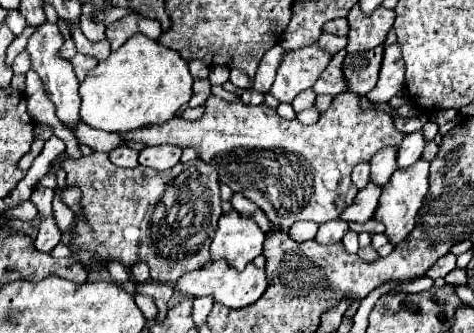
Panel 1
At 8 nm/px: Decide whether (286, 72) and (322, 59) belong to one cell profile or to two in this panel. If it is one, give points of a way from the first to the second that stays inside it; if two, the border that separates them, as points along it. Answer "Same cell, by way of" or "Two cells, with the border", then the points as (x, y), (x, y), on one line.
Same cell, by way of (309, 75)

